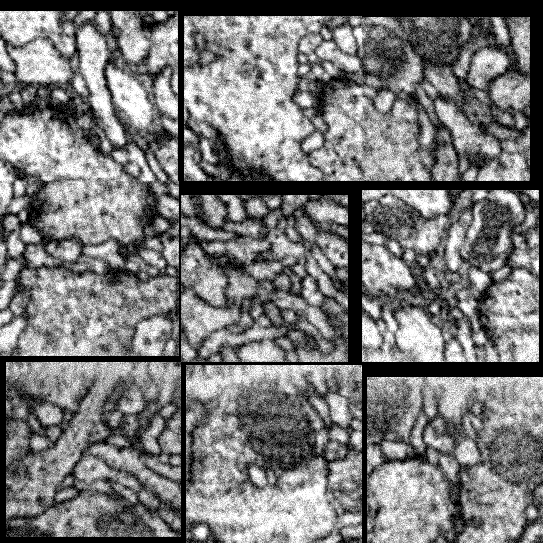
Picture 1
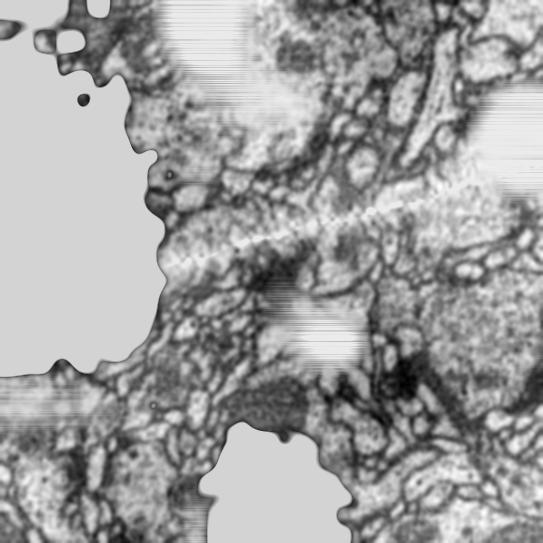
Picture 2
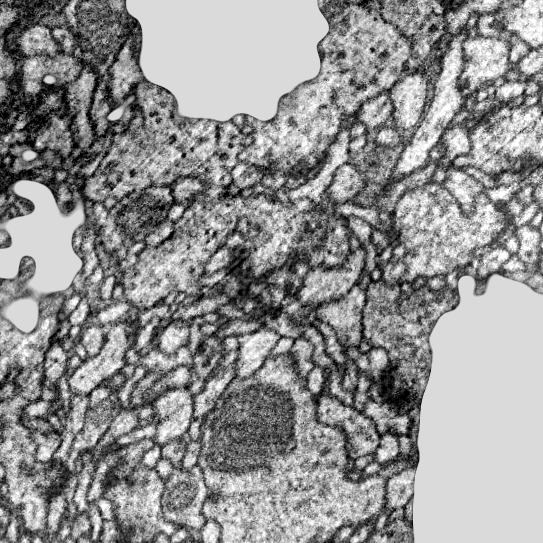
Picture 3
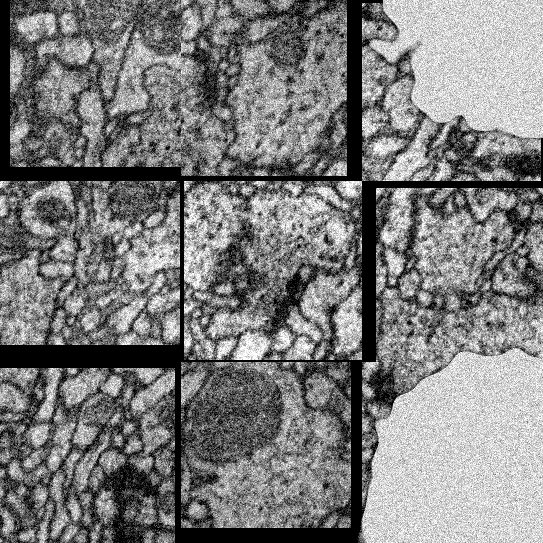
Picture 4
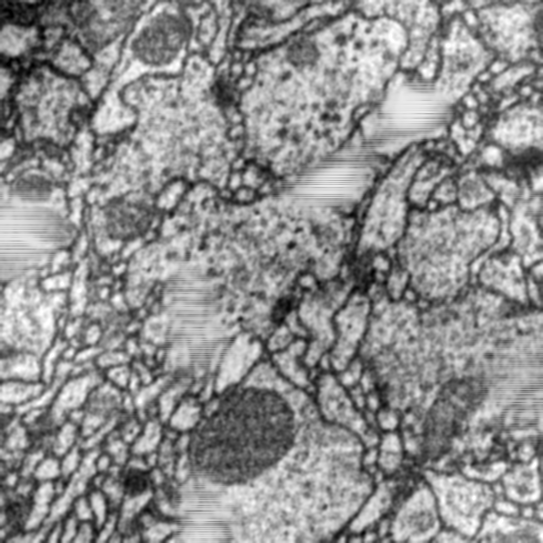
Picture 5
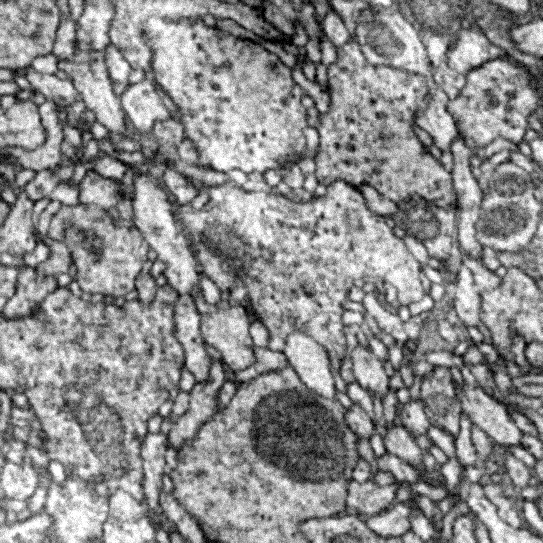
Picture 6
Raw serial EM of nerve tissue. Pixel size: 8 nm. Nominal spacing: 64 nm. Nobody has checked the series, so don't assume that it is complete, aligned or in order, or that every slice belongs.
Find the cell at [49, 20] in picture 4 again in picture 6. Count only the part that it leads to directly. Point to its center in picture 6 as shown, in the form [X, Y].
[540, 38]

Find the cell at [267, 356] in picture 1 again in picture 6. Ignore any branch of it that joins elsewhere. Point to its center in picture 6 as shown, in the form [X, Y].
[306, 356]

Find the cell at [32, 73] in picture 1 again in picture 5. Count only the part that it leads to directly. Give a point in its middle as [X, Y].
[464, 55]

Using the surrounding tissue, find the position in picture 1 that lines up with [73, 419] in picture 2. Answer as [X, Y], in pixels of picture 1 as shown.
[472, 436]

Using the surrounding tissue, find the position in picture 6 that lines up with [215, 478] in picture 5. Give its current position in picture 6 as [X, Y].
[327, 478]

